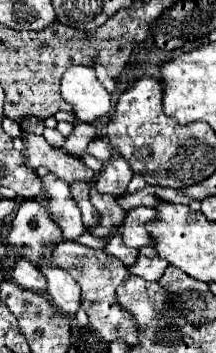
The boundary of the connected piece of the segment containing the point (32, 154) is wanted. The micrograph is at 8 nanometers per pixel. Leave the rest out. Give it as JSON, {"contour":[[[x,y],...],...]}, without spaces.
{"contour":[[[27,135],[23,155],[27,155],[27,165],[37,169],[37,167],[47,167],[53,175],[57,175],[61,181],[67,185],[79,183],[79,181],[91,181],[95,172],[88,168],[81,158],[67,155],[63,149],[51,147],[41,135]]]}

